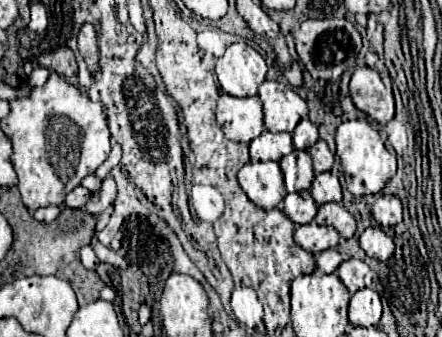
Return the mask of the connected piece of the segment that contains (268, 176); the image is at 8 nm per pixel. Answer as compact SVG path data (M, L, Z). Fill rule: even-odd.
M276 161L246 163L238 171L238 183L248 199L264 211L278 207L286 197L283 173Z

